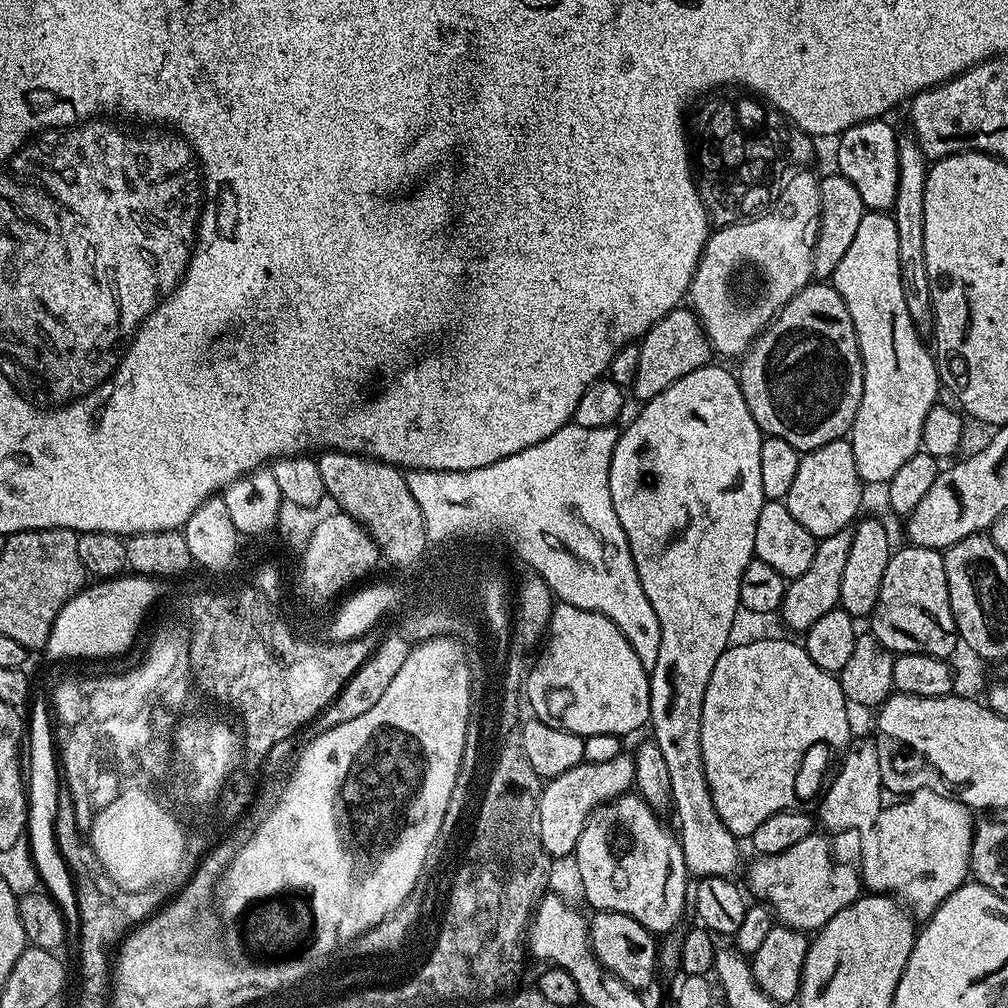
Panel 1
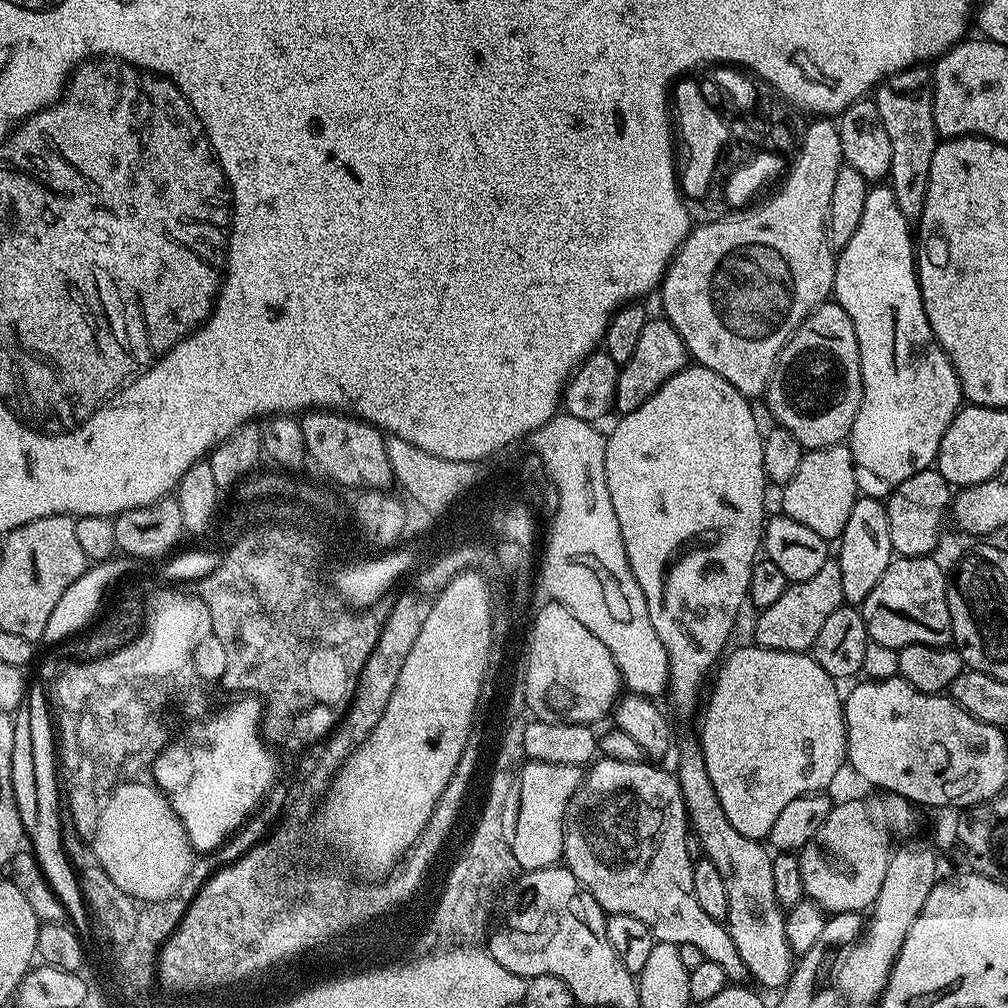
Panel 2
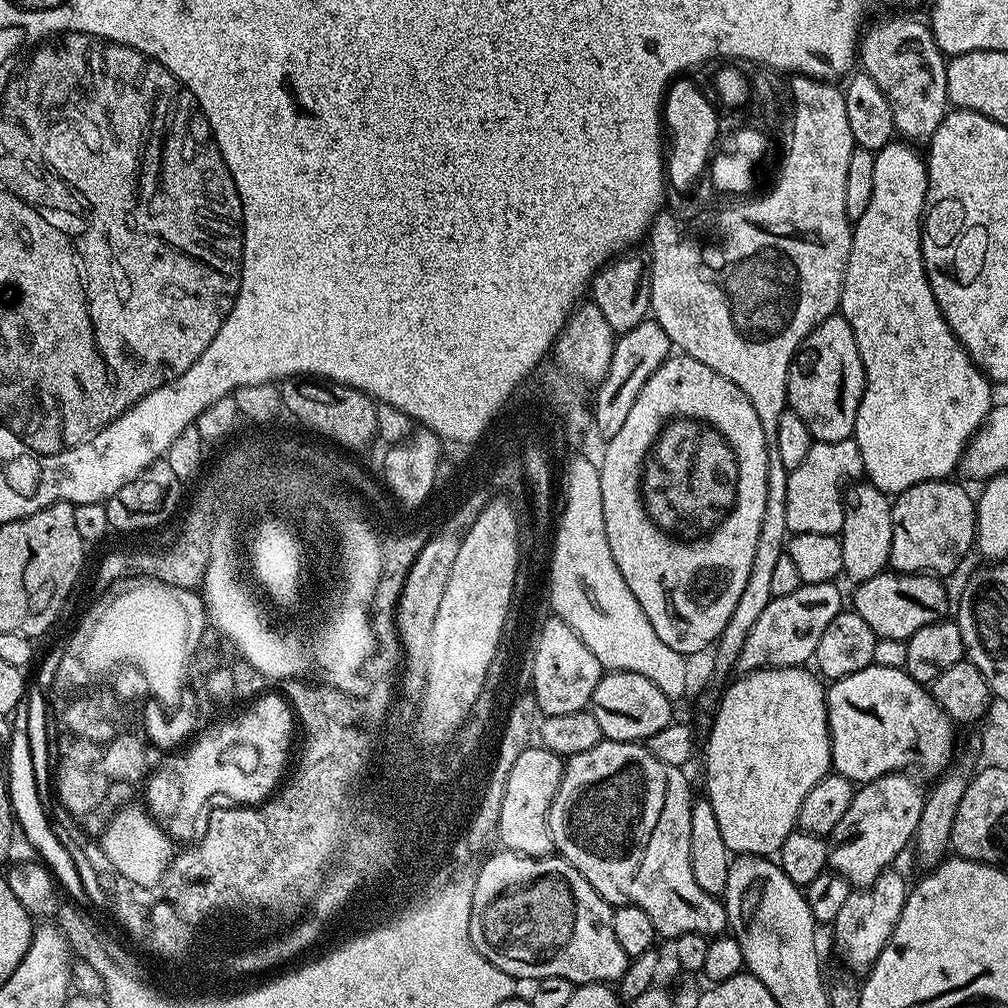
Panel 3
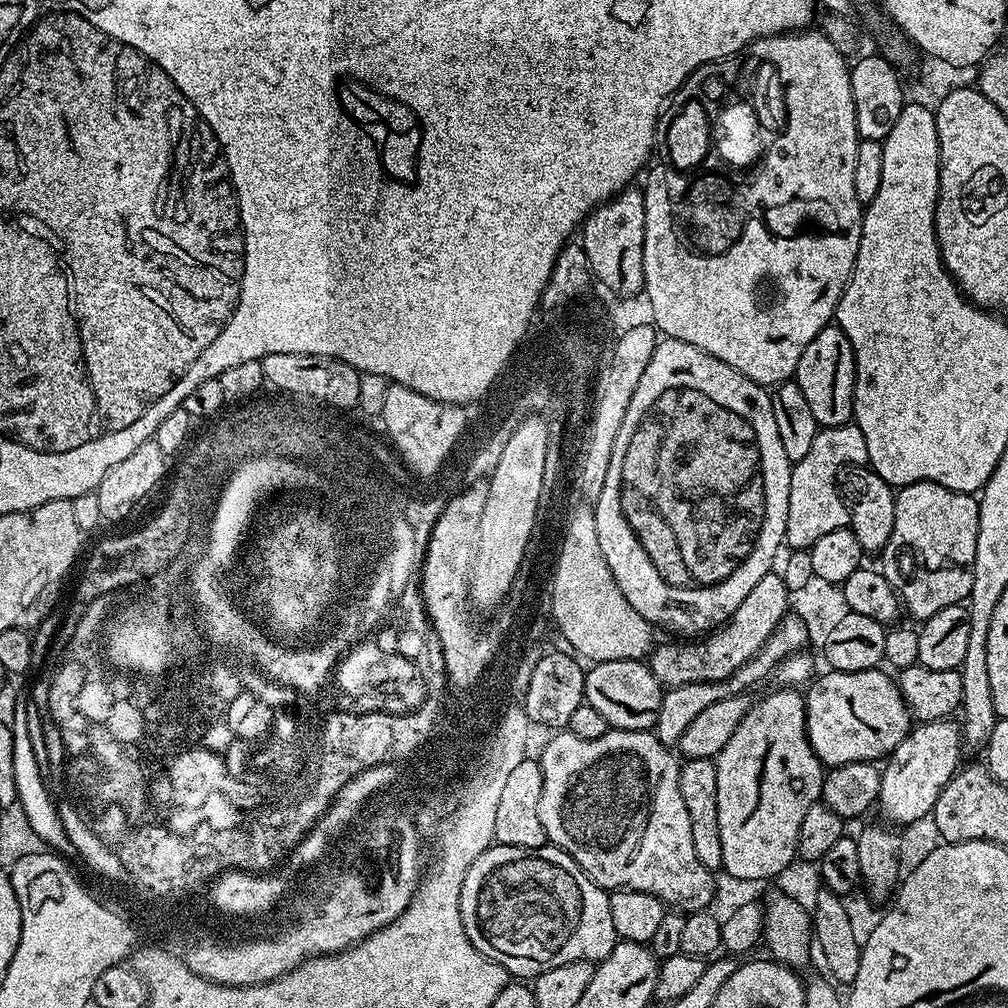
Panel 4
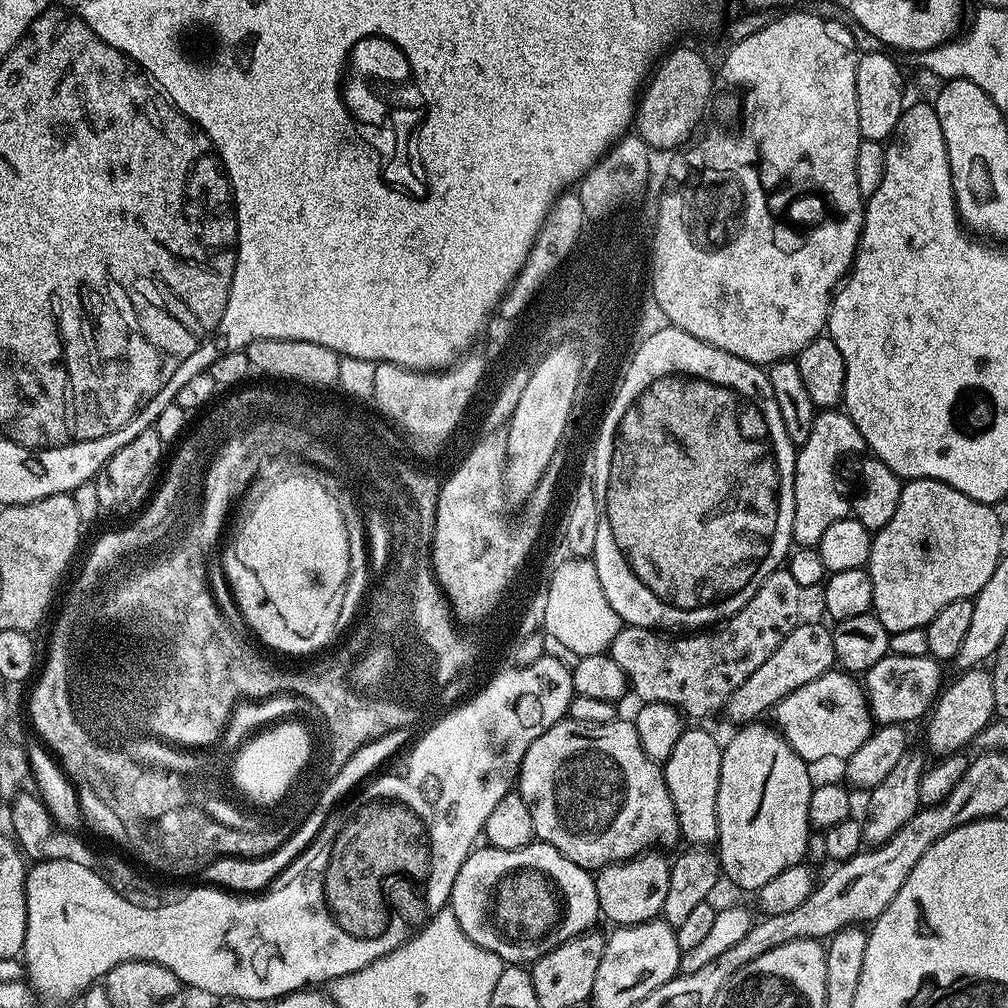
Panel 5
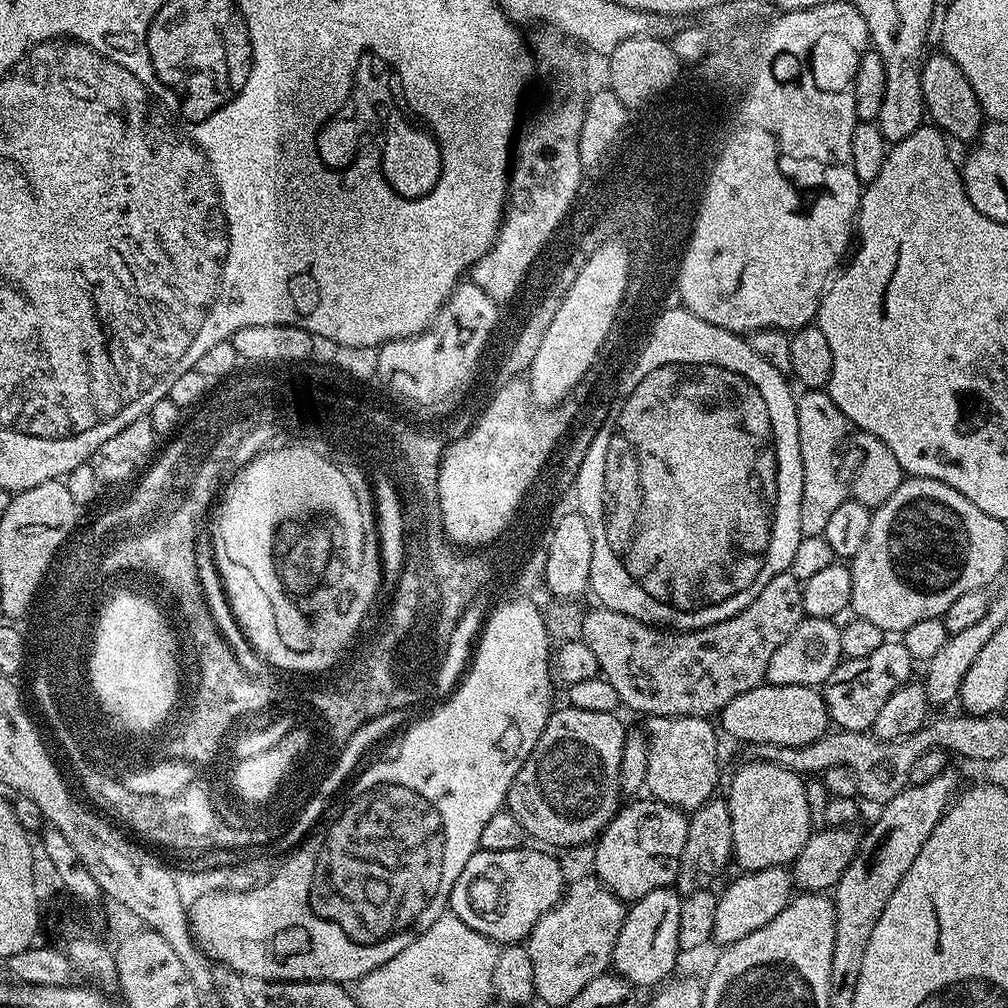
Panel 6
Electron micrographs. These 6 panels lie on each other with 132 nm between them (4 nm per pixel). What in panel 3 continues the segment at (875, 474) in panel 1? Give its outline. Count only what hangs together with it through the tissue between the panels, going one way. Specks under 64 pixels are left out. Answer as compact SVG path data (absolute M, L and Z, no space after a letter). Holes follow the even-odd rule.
M893 142L880 149L874 158L874 191L870 202L862 218L854 222L852 229L852 245L850 246L850 258L844 271L844 285L840 291L839 315L850 322L850 330L854 330L854 342L858 346L858 354L862 358L864 367L864 393L862 402L858 406L856 415L856 431L854 439L858 450L862 450L862 466L867 483L872 484L878 490L889 494L899 494L910 490L910 486L918 486L927 480L947 480L960 467L964 453L968 451L972 437L976 431L984 425L984 419L994 407L992 400L993 381L989 380L980 367L968 357L968 351L960 344L960 339L953 334L938 302L934 298L934 290L928 281L928 275L924 269L924 255L920 245L920 233L922 231L922 217L924 206L928 203L928 166L923 155L915 152L913 145L908 142Z

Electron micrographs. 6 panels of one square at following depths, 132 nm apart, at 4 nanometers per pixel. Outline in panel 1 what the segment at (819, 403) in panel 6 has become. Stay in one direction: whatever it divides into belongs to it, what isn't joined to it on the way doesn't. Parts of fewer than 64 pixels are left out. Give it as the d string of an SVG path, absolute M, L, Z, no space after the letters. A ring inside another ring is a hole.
M851 439L835 440L801 455L798 475L790 486L786 503L790 514L794 514L812 536L823 538L847 529L861 515L860 488L862 481L858 466L854 466Z

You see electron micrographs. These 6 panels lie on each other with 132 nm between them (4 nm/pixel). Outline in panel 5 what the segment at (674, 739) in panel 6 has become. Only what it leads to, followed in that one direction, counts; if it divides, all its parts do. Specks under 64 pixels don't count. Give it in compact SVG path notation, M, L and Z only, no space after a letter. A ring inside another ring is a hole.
M688 728L680 732L668 760L663 761L665 786L677 812L683 843L688 846L712 846L718 840L718 782L722 774L722 744L704 728Z

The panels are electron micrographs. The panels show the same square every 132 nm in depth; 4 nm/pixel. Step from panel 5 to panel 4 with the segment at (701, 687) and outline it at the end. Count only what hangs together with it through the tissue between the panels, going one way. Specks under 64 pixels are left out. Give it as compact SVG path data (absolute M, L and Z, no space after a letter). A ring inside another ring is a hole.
M779 571L767 572L762 579L754 585L754 590L742 598L742 606L734 610L732 617L719 628L707 633L703 638L696 638L693 644L664 644L653 647L650 653L650 667L652 673L658 677L661 685L668 688L685 686L686 683L718 682L720 679L730 678L744 663L748 663L760 650L768 638L775 632L775 628L790 612L790 593L786 582L780 577Z

